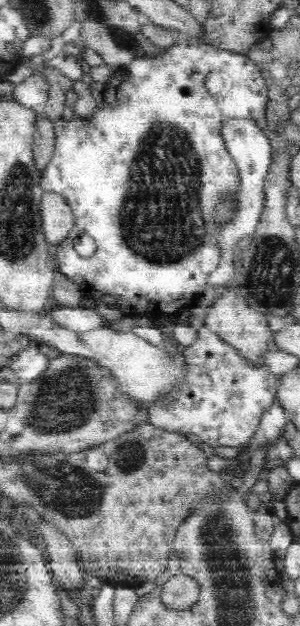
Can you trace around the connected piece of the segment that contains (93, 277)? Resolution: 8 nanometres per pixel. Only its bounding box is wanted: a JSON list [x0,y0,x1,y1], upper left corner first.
[41,38,268,323]

